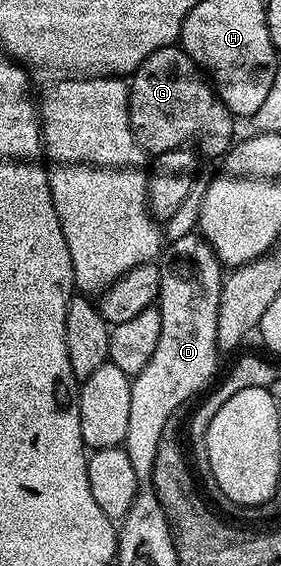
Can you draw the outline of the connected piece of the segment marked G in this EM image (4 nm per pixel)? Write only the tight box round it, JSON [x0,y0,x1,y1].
[128,46,237,158]

